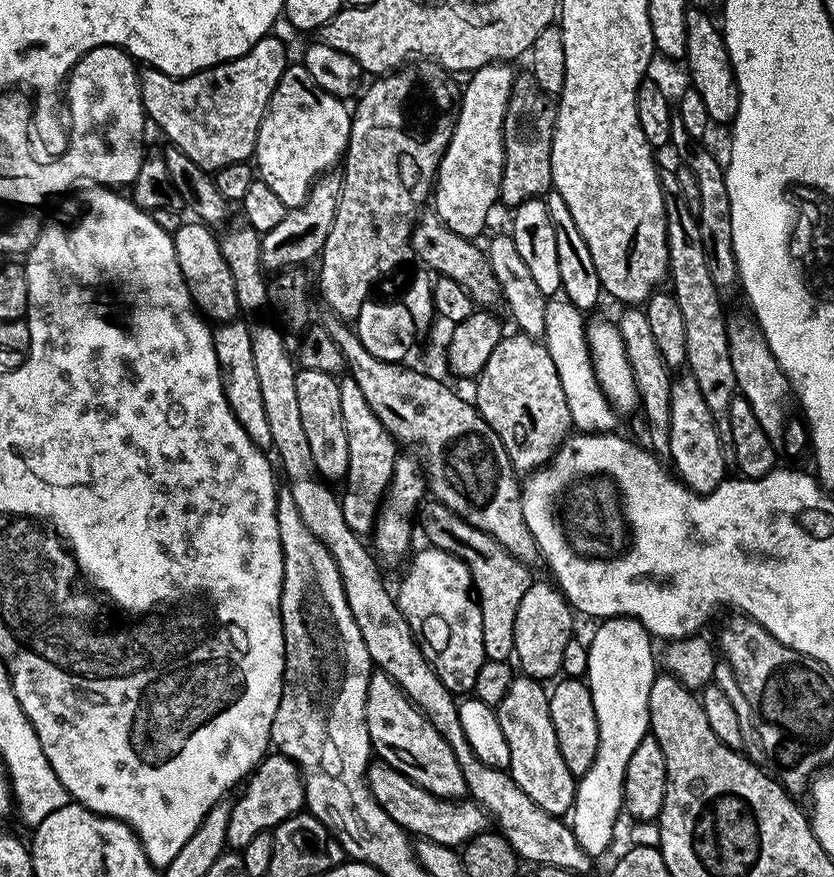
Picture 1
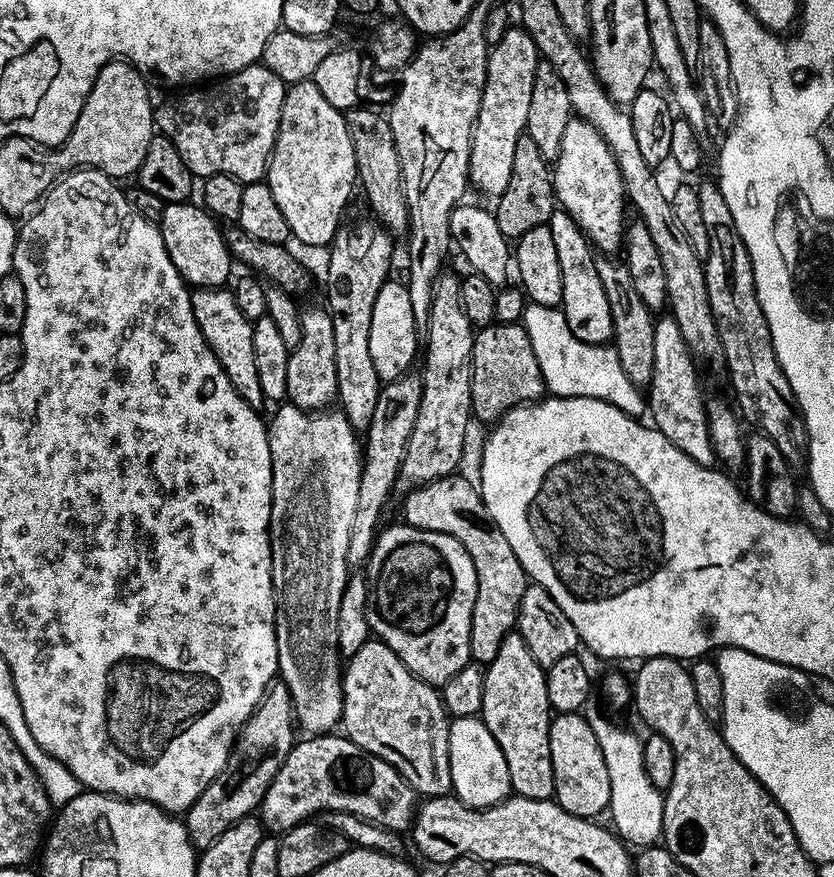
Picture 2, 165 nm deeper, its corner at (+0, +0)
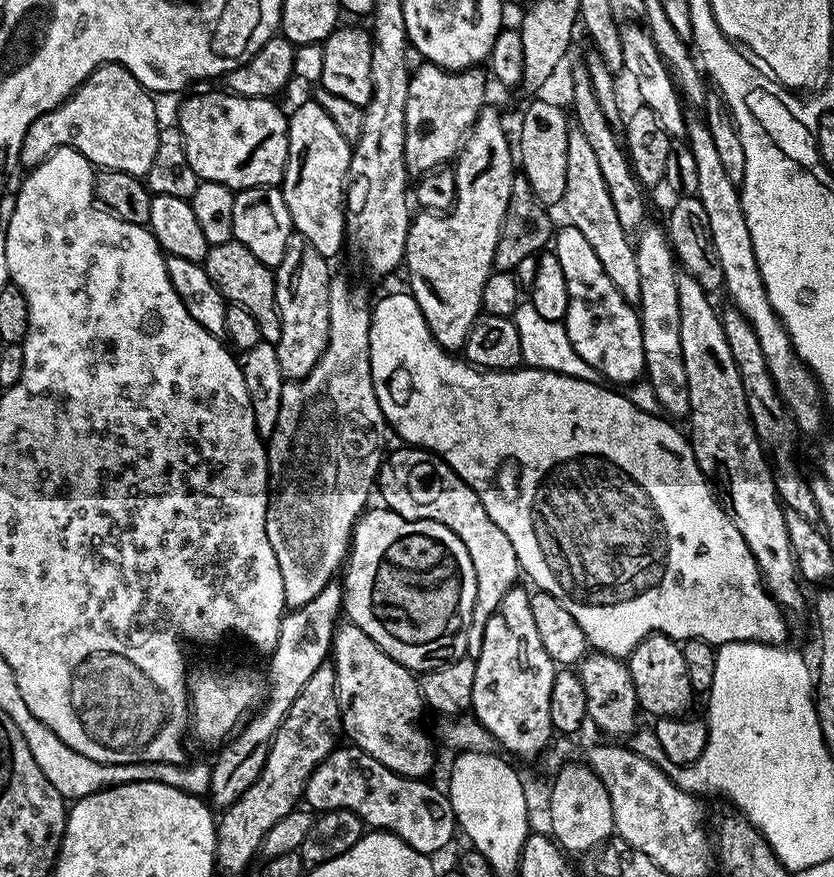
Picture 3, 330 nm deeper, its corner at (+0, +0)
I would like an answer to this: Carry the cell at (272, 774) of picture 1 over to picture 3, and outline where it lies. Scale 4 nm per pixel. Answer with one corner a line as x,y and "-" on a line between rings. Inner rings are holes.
344,746
336,747
333,752
330,753
325,758
325,760
323,760
323,762
320,763
320,765
310,774
310,778
304,787
304,795
302,797
303,803
307,805
309,809
315,810
320,814
325,812
333,812
334,810
350,810
354,814
358,814
358,818
362,818
365,822
365,825
367,825
369,829
379,830
381,832
393,832
393,834
395,834
398,838
402,838
404,841
406,841
414,850
418,850
419,852
425,854
437,854
436,852
442,851
443,848
451,842
452,835
457,835
458,825
456,822
456,815
452,809
452,803
450,803
448,800
447,791
440,789
439,792
439,790
436,789
434,785
427,784
429,782
427,779
417,778
415,776
403,776
394,770
390,770
386,766
382,766
382,762
378,762
378,758
374,758
370,754
366,754
361,748
355,746
347,747
348,748
344,748

